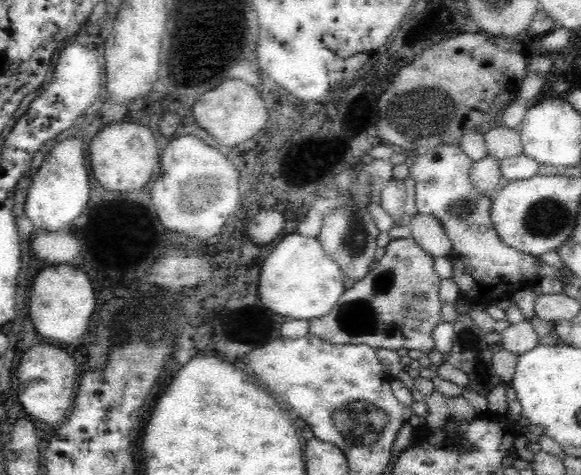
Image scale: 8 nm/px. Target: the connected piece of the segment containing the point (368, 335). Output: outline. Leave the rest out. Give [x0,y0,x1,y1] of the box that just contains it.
[310,236,444,355]

